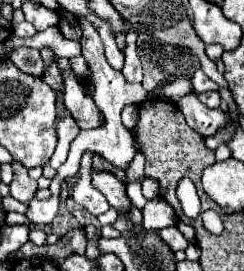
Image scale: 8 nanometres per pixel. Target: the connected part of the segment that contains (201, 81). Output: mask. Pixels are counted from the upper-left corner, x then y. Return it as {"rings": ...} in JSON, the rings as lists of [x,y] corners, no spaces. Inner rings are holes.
{"rings":[[[198,69],[196,73],[194,73],[194,77],[192,77],[192,83],[194,83],[194,89],[198,89],[198,93],[202,93],[202,91],[212,91],[212,89],[218,89],[218,85],[210,79],[210,77],[206,77],[206,73],[202,71],[202,69]]]}

